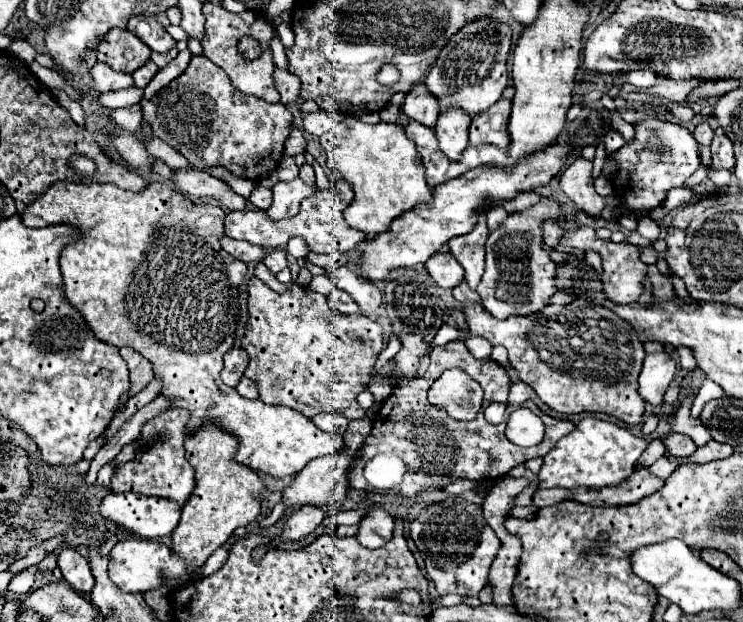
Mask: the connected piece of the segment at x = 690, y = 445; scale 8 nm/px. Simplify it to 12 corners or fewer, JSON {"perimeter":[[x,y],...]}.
{"perimeter":[[668,433],[662,437],[666,453],[690,457],[696,445],[688,435]]}

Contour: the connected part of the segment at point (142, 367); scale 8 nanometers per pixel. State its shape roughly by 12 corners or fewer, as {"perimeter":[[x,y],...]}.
{"perimeter":[[122,347],[128,363],[130,389],[120,397],[116,411],[126,409],[134,397],[154,379],[150,363],[140,353]]}

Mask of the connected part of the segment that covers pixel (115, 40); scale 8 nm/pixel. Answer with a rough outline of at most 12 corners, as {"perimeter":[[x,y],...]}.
{"perimeter":[[128,29],[108,31],[96,61],[134,73],[150,49]]}

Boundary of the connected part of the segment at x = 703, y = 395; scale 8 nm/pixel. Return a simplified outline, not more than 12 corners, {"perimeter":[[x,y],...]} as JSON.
{"perimeter":[[704,380],[694,399],[692,417],[698,418],[707,402],[726,397],[718,384]]}

